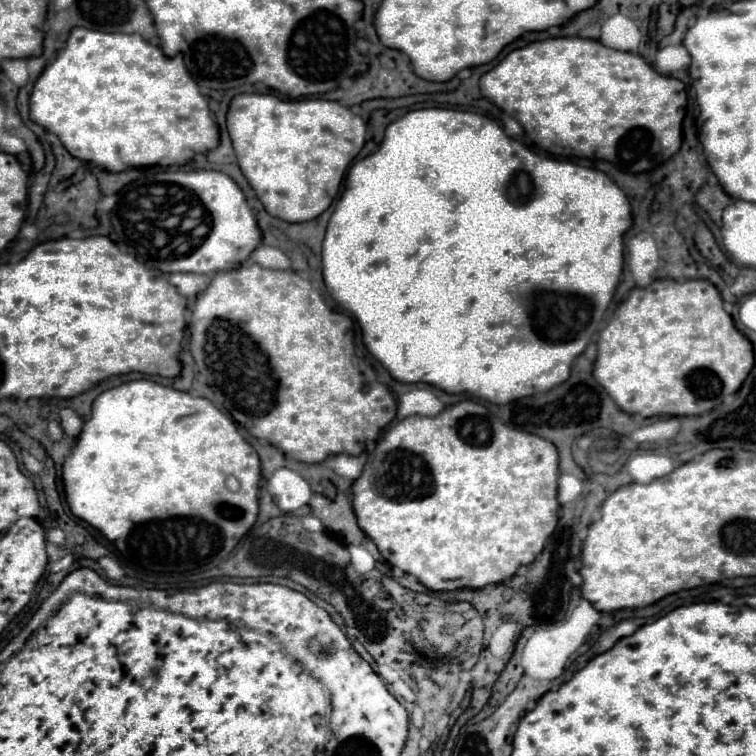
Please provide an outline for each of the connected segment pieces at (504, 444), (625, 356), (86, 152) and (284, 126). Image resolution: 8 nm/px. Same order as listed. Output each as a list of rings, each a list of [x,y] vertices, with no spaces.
[[[463,400],[455,406],[445,408],[439,416],[427,418],[427,416],[409,416],[401,422],[397,422],[379,442],[377,448],[367,456],[363,474],[355,480],[353,484],[353,508],[357,514],[359,528],[377,544],[381,556],[391,564],[401,568],[407,574],[413,574],[419,578],[421,584],[425,584],[429,590],[461,590],[461,588],[471,588],[471,590],[481,590],[485,586],[497,586],[509,578],[515,576],[515,572],[521,566],[531,564],[541,550],[545,548],[545,542],[551,538],[551,534],[557,528],[559,522],[559,500],[557,500],[557,480],[559,480],[559,454],[557,448],[543,440],[541,436],[527,434],[521,430],[515,430],[507,424],[503,424],[497,416],[493,416],[483,404]]]
[[[663,278],[663,280],[651,282],[647,288],[633,288],[631,296],[617,308],[611,322],[601,330],[599,342],[597,342],[597,360],[595,360],[593,376],[607,390],[607,394],[615,400],[615,404],[627,414],[637,414],[641,418],[651,418],[651,416],[699,416],[699,414],[705,414],[705,412],[713,410],[717,404],[723,402],[723,398],[735,394],[739,390],[739,386],[743,384],[743,378],[747,378],[747,374],[751,372],[753,364],[755,364],[753,344],[743,332],[737,330],[731,314],[725,312],[723,302],[721,302],[721,294],[715,288],[715,284],[711,284],[707,280],[671,280],[671,278]]]
[[[73,28],[67,40],[67,46],[63,50],[57,52],[57,58],[45,68],[45,72],[39,76],[39,80],[35,82],[35,88],[31,92],[31,120],[41,124],[45,130],[57,134],[63,142],[63,146],[79,160],[83,162],[93,162],[97,166],[103,166],[109,172],[123,172],[123,170],[131,170],[131,168],[141,168],[141,166],[159,166],[169,168],[169,166],[183,166],[195,156],[195,154],[207,154],[209,150],[219,146],[219,128],[215,118],[211,116],[209,110],[209,102],[207,98],[199,92],[197,82],[191,78],[191,74],[185,68],[183,56],[177,54],[173,58],[165,56],[163,50],[159,46],[151,46],[149,42],[145,42],[139,34],[109,34],[109,32],[99,32],[99,30],[89,30],[89,28]]]
[[[239,94],[233,98],[227,114],[227,128],[233,140],[233,148],[239,158],[239,168],[249,180],[251,188],[263,202],[271,216],[287,222],[307,222],[323,214],[335,196],[339,194],[341,182],[365,144],[367,126],[361,116],[339,102],[305,98],[305,100],[281,100],[273,94]]]

